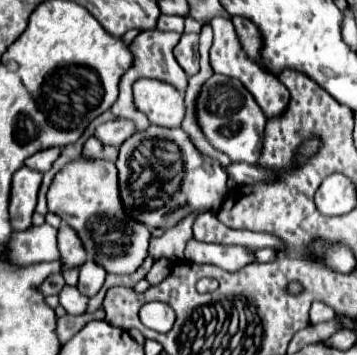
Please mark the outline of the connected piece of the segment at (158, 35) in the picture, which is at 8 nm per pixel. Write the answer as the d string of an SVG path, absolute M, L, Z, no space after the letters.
M158 29L154 31L142 31L130 45L128 49L132 51L132 69L128 69L122 79L120 79L120 95L118 95L118 101L112 105L112 113L114 117L126 117L126 119L132 119L136 123L136 131L142 131L146 127L150 126L150 122L147 116L139 112L134 107L134 99L132 99L132 83L140 77L152 77L152 79L160 79L160 81L168 81L170 85L174 85L178 91L186 91L188 87L188 77L184 71L180 71L180 65L176 63L174 55L172 55L172 49L174 45L180 41L180 33L162 33Z

